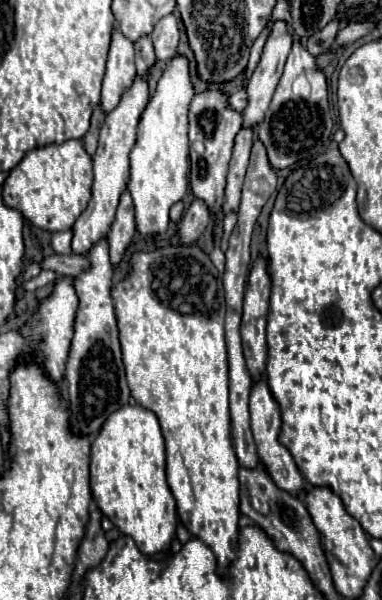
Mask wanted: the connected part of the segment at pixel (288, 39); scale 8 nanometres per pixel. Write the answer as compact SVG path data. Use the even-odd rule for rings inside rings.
M274 21L262 57L246 85L248 107L242 111L244 125L256 127L264 119L272 93L278 85L278 79L282 77L284 61L290 53L290 47L292 47L292 35L288 33L286 21Z

